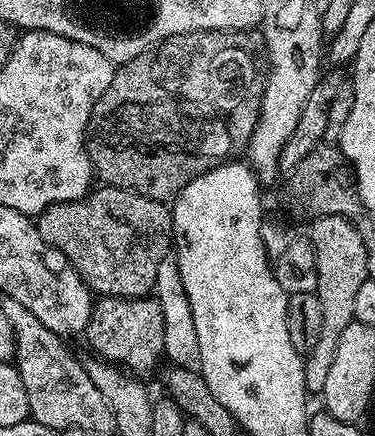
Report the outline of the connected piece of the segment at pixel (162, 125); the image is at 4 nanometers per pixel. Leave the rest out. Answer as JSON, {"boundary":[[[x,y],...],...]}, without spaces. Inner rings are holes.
{"boundary":[[[261,30],[245,31],[198,31],[184,32],[183,35],[172,36],[146,49],[142,55],[132,60],[125,69],[119,70],[112,77],[112,85],[108,85],[106,99],[110,103],[110,111],[96,109],[90,118],[90,124],[86,126],[86,152],[90,158],[90,164],[94,167],[95,176],[103,184],[111,187],[119,187],[125,191],[134,191],[149,199],[161,199],[173,201],[182,191],[182,186],[212,169],[216,169],[221,163],[228,163],[239,158],[238,155],[247,150],[250,138],[256,129],[256,123],[260,117],[260,105],[262,94],[266,88],[266,75],[270,71],[270,61],[266,57],[266,42]]]}

